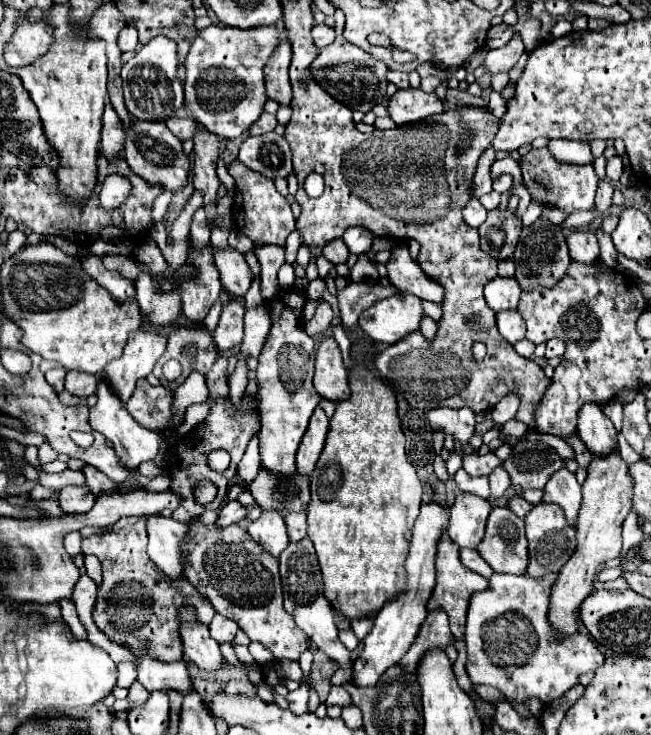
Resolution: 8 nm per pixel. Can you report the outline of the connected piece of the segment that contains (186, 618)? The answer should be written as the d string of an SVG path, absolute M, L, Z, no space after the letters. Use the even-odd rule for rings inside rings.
M182 606L180 618L182 618L180 634L184 642L184 656L188 656L188 660L194 662L204 672L214 672L222 668L224 658L222 658L218 642L210 638L208 626L202 626L196 622L192 608Z

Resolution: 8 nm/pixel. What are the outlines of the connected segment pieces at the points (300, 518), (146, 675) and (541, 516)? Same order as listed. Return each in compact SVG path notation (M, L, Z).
M292 512L284 518L286 526L288 526L288 538L290 542L300 542L306 536L308 530L308 522L306 522L306 512Z
M130 650L130 654L138 660L138 680L146 690L176 690L184 696L190 694L190 690L196 692L186 660L178 660L174 664L158 662L156 658L150 658L146 650Z
M536 504L524 518L526 522L526 540L530 550L530 562L526 576L540 578L546 574L558 574L558 570L568 562L576 544L576 530L568 526L562 510L556 504Z

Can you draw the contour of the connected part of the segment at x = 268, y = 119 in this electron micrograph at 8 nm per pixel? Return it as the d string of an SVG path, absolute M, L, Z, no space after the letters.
M264 112L264 114L258 118L258 122L252 124L250 134L252 134L252 136L260 136L260 134L266 134L266 132L272 132L272 130L276 128L276 124L278 124L278 122L276 122L276 116Z

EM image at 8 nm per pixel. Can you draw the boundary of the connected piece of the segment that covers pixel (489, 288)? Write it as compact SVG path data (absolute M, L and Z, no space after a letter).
M494 278L484 288L484 298L490 310L502 312L502 310L516 310L520 300L520 286L516 278Z

